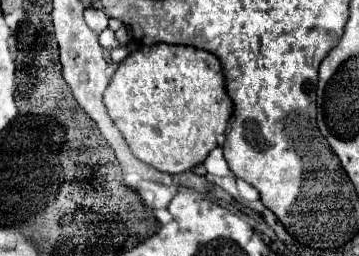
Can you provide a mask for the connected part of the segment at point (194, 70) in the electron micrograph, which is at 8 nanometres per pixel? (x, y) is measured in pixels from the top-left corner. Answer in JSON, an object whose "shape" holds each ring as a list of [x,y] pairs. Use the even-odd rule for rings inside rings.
{"shape":[[[155,43],[129,53],[119,63],[103,101],[131,151],[147,165],[167,173],[183,173],[203,163],[233,115],[219,59],[187,45]]]}

